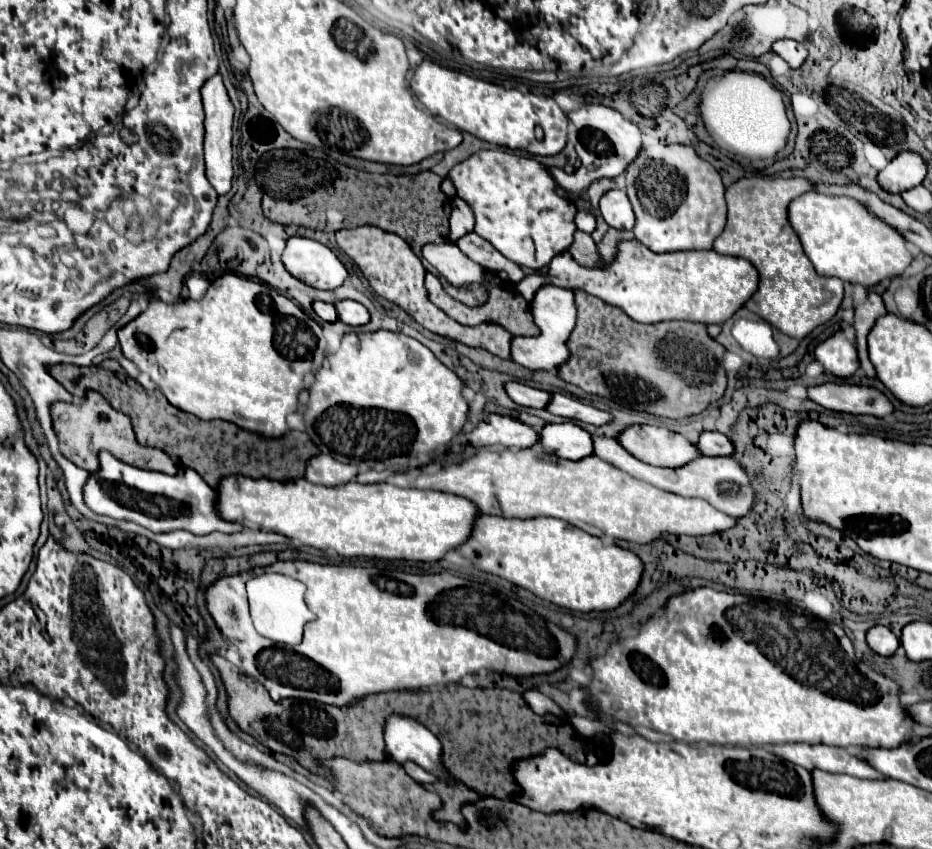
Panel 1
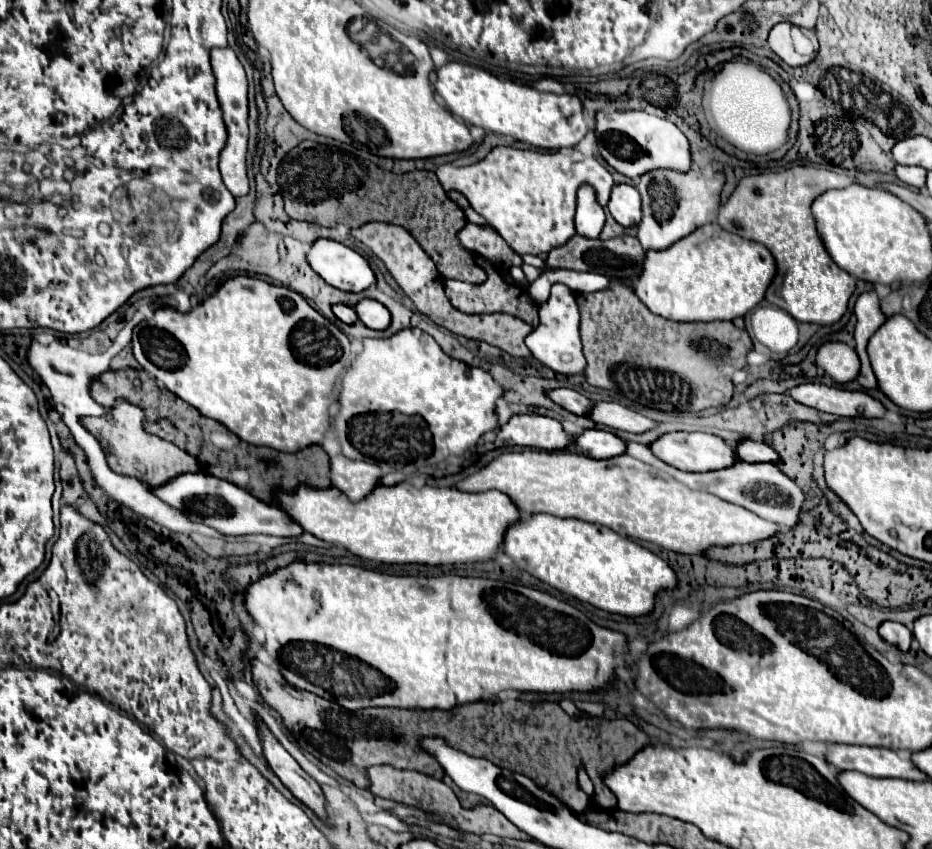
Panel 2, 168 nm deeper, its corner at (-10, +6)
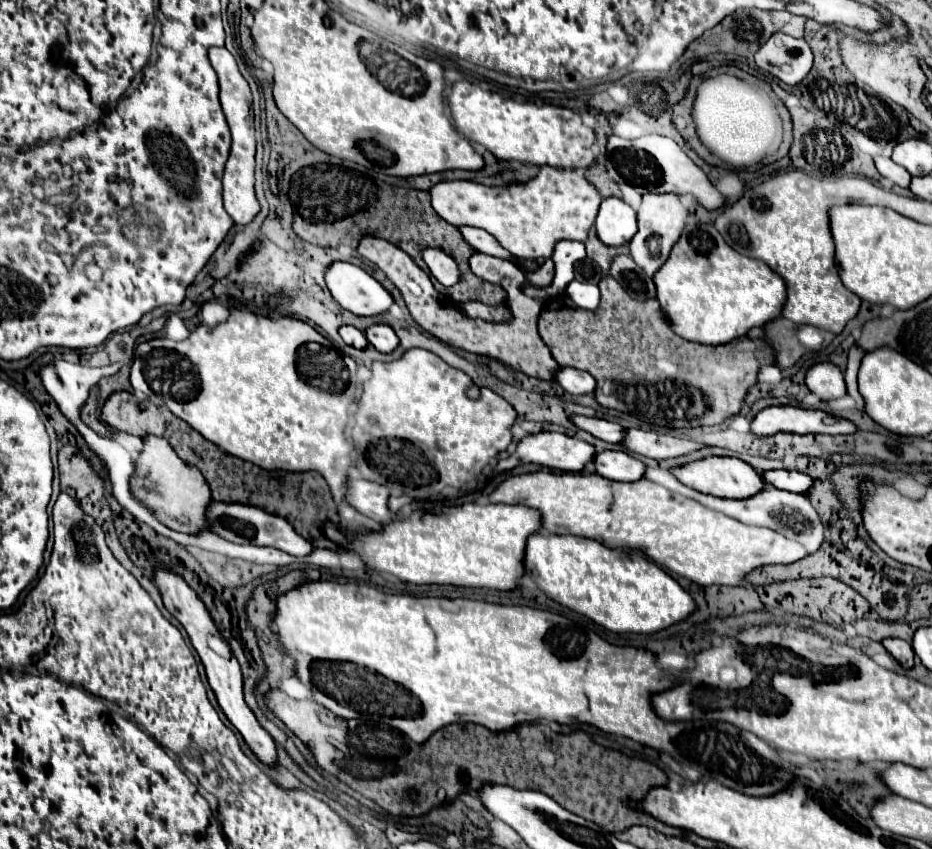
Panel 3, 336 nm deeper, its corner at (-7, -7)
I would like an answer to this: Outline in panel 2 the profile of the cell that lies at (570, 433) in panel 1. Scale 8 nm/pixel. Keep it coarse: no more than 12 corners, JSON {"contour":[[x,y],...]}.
{"contour":[[584,430],[574,438],[584,456],[612,458],[626,444],[608,430]]}

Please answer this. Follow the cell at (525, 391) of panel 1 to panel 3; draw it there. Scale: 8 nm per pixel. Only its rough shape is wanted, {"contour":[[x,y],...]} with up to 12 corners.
{"contour":[[571,417],[573,423],[607,443],[623,441],[623,427],[605,419]]}

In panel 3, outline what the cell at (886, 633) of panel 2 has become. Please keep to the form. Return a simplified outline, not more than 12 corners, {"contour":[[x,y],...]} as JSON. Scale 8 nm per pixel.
{"contour":[[885,639],[883,647],[903,669],[913,667],[911,643]]}

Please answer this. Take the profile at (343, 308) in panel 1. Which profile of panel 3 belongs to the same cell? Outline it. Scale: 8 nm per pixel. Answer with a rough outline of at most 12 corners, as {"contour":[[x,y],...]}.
{"contour":[[387,325],[367,329],[367,341],[381,353],[391,353],[399,337]]}

